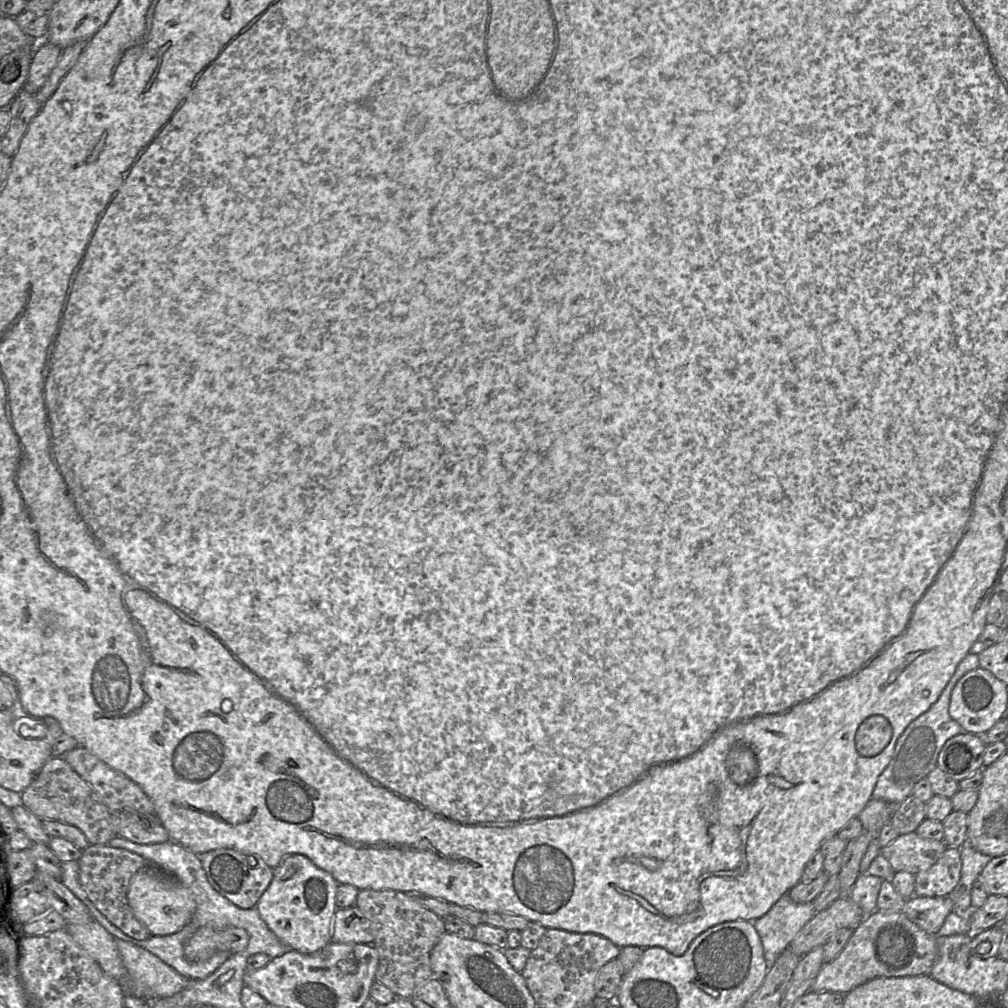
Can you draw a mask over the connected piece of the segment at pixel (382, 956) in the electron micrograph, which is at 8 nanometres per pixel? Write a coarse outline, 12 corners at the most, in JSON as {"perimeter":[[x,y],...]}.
{"perimeter":[[359,890],[375,981],[412,999],[433,977],[443,919],[412,894]]}

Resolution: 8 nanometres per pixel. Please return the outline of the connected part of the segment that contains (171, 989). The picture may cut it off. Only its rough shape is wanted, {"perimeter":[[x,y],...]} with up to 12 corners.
{"perimeter":[[116,939],[125,996],[170,997],[189,979],[144,948]]}

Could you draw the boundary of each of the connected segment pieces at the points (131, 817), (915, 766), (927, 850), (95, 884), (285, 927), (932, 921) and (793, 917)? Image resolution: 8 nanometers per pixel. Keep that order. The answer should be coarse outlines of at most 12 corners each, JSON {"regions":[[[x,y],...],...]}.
{"regions":[[[113,811],[118,836],[139,844],[167,842],[156,815]],[[967,654],[931,707],[898,738],[872,799],[900,805],[963,732],[951,692],[979,656]],[[899,835],[881,849],[894,872],[933,866],[945,842]],[[89,845],[79,882],[95,907],[136,940],[151,934],[128,903],[133,875],[162,870],[109,845]],[[292,854],[256,909],[291,950],[331,942],[338,883]],[[912,896],[901,910],[937,934],[954,904],[948,896]],[[785,894],[753,921],[767,971],[814,913]]]}

